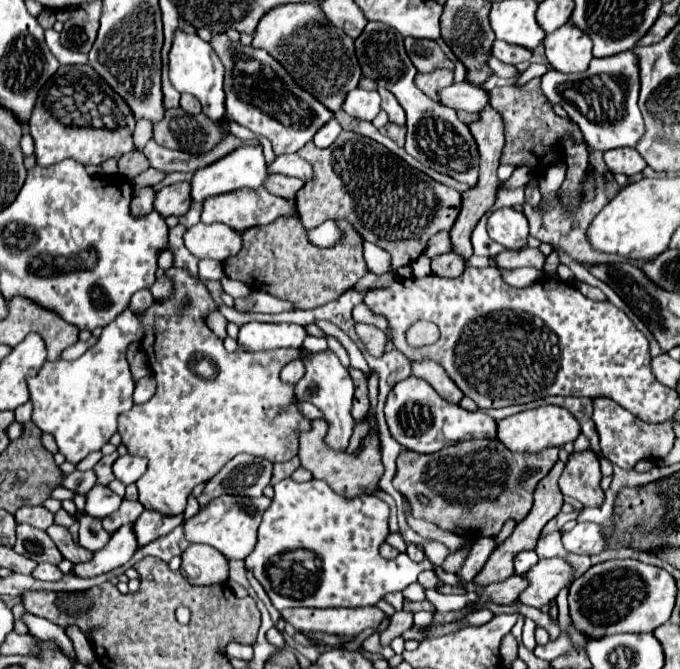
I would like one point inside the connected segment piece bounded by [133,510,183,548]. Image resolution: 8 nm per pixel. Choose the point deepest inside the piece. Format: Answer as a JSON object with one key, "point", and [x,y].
{"point":[149,527]}

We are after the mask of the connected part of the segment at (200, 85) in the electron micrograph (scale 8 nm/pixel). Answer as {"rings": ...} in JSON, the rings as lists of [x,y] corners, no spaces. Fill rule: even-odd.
{"rings":[[[181,30],[175,32],[175,40],[169,52],[169,78],[177,92],[193,94],[201,106],[203,114],[209,118],[221,120],[225,114],[225,92],[223,92],[223,64],[217,54],[211,50],[207,42],[203,42],[197,34],[185,34]]]}

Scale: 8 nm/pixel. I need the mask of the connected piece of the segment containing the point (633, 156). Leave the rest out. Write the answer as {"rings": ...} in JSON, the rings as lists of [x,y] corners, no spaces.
{"rings":[[[619,148],[619,150],[607,150],[605,152],[605,164],[615,172],[615,174],[625,174],[625,176],[635,176],[645,170],[645,160],[639,156],[635,148]]]}

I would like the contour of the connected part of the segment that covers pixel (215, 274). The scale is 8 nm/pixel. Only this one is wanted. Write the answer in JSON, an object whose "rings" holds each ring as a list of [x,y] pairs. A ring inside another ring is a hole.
{"rings":[[[199,260],[199,276],[207,280],[219,280],[223,278],[223,264],[217,260]]]}

